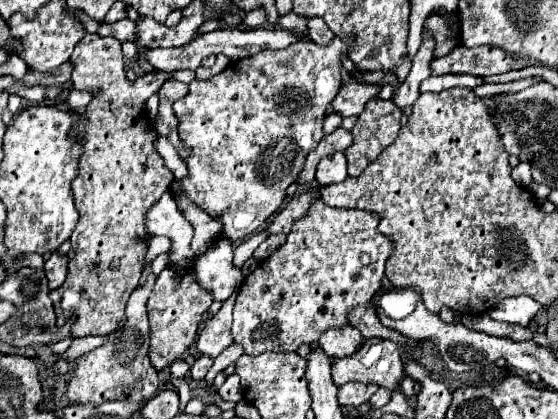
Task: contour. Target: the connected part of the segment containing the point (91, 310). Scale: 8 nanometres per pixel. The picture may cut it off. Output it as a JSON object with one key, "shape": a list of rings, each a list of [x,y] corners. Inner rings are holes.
{"shape":[[[85,32],[83,40],[75,46],[71,54],[73,64],[73,88],[75,90],[89,90],[93,92],[93,100],[89,102],[87,110],[83,112],[83,122],[75,124],[75,132],[83,138],[83,154],[79,160],[79,176],[71,184],[71,192],[75,198],[75,206],[79,210],[79,222],[71,234],[71,250],[67,254],[69,268],[65,282],[51,290],[49,296],[55,306],[57,314],[57,326],[69,324],[71,336],[87,336],[87,334],[99,334],[105,336],[117,328],[123,326],[125,320],[125,304],[129,300],[129,294],[139,286],[143,260],[149,248],[151,234],[147,232],[145,218],[149,208],[161,198],[163,192],[171,188],[171,182],[175,176],[169,168],[165,168],[163,158],[159,156],[155,148],[157,132],[149,126],[147,112],[139,112],[139,108],[145,106],[147,98],[159,90],[159,86],[169,80],[169,74],[147,74],[137,80],[127,80],[123,72],[124,55],[121,42],[115,38],[101,38],[97,34]],[[61,300],[71,300],[69,304],[61,306]]]}

